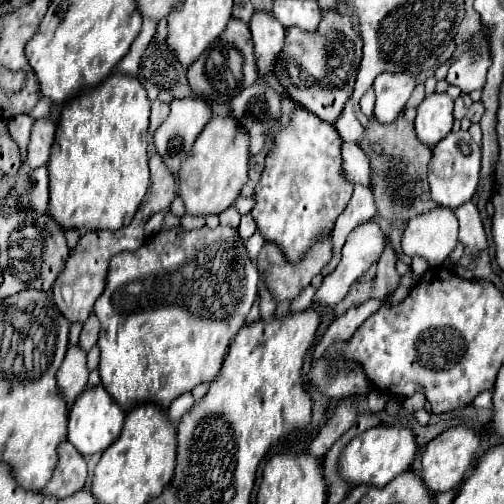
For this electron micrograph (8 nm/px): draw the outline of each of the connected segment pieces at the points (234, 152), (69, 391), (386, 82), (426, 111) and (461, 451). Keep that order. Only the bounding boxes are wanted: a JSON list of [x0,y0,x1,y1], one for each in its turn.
[[179,117,249,215],[57,345,89,409],[375,73,415,125],[415,93,453,147],[421,427,479,493]]

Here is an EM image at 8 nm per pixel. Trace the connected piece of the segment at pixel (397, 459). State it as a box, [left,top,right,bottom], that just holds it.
[339,425,417,487]

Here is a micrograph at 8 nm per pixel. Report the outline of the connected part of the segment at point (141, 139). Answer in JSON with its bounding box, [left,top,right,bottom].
[49,75,149,229]

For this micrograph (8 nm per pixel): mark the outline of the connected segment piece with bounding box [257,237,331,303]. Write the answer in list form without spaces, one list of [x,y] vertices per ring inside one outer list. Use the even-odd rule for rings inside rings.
[[[327,237],[327,239],[321,239],[319,243],[315,243],[315,245],[313,245],[313,251],[309,251],[309,253],[305,255],[305,259],[301,259],[301,263],[297,263],[297,265],[289,263],[289,261],[281,255],[281,249],[279,249],[275,243],[265,243],[263,249],[259,251],[257,269],[259,269],[259,273],[263,275],[267,289],[273,293],[273,299],[275,299],[277,303],[281,303],[281,301],[291,301],[291,299],[295,299],[295,297],[311,283],[311,279],[313,279],[317,273],[321,273],[321,269],[329,263],[329,259],[331,259],[331,239],[329,239],[329,237]]]

